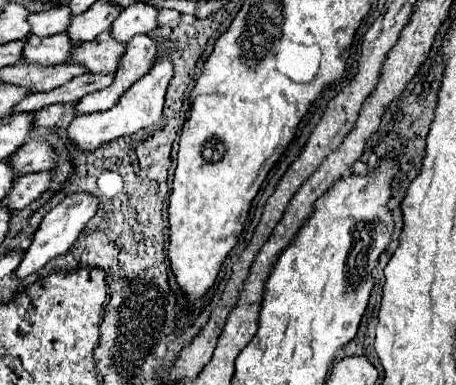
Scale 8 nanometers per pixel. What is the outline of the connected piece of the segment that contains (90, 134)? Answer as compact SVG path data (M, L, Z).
M169 60L157 62L143 78L139 78L119 98L119 102L113 108L103 110L103 112L93 112L93 114L77 114L73 118L73 122L69 124L69 128L67 128L69 142L75 148L79 148L79 150L89 152L89 150L95 150L101 142L111 142L115 138L121 138L121 136L127 136L127 134L135 134L135 132L139 132L139 128L147 128L147 126L157 124L157 120L163 114L165 90L167 90L167 84L169 84L171 76L173 76L171 62Z

